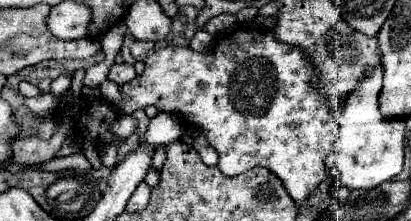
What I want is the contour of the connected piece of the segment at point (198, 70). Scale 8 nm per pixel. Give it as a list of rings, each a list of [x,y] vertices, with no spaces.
[[[238,27],[238,29],[234,29],[230,35],[218,37],[216,43],[214,43],[214,47],[212,47],[208,53],[200,53],[200,51],[194,51],[194,49],[190,49],[190,47],[164,47],[164,49],[156,49],[154,53],[150,53],[150,55],[146,57],[146,69],[144,69],[144,73],[142,73],[140,77],[136,77],[132,83],[122,85],[122,91],[124,91],[126,99],[124,99],[122,103],[116,103],[116,107],[120,109],[120,113],[132,113],[132,111],[136,111],[138,107],[140,107],[140,109],[146,109],[148,105],[156,105],[160,111],[178,113],[178,115],[184,119],[184,123],[186,123],[186,127],[188,127],[190,131],[200,131],[200,133],[206,137],[206,141],[218,151],[218,155],[220,155],[218,169],[220,169],[224,175],[234,177],[234,175],[244,173],[244,171],[248,171],[248,169],[252,169],[252,167],[268,167],[270,171],[274,171],[274,173],[282,179],[282,183],[284,183],[284,187],[288,189],[288,193],[292,195],[292,199],[294,199],[296,203],[302,203],[302,201],[322,183],[322,179],[326,177],[324,157],[326,157],[328,153],[333,152],[333,145],[336,139],[338,139],[338,133],[340,133],[340,131],[338,131],[338,121],[336,121],[334,115],[340,113],[342,108],[332,111],[330,99],[328,99],[328,97],[322,93],[322,89],[318,87],[318,81],[320,81],[320,73],[316,73],[316,65],[310,61],[310,57],[308,57],[300,47],[296,47],[296,45],[290,47],[288,43],[278,41],[278,39],[274,37],[272,31],[250,29],[250,27]]]

